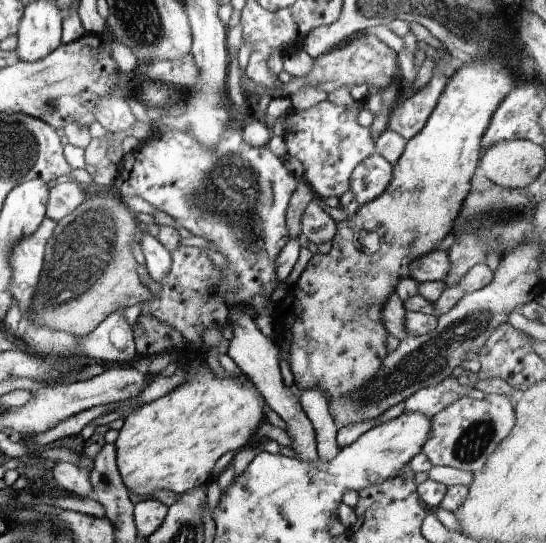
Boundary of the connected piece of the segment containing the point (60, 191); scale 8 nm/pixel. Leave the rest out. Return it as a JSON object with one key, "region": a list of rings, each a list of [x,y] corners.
{"region":[[[78,181],[74,182],[62,182],[56,184],[53,188],[49,190],[49,199],[47,202],[46,215],[48,215],[52,220],[58,222],[62,217],[70,214],[75,208],[78,208],[79,204],[84,202],[89,194],[82,187],[78,186]]]}

